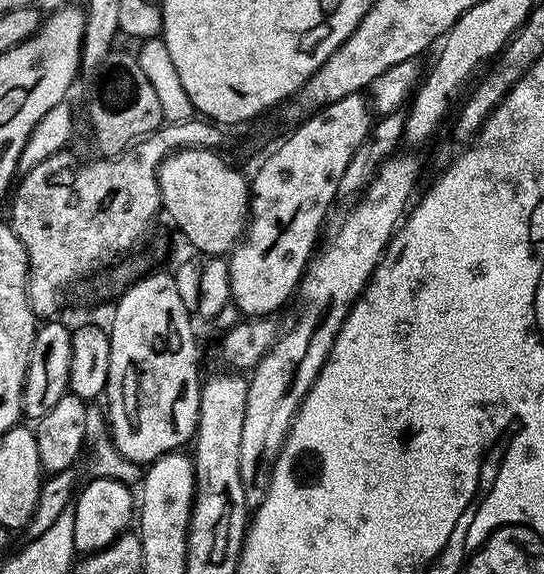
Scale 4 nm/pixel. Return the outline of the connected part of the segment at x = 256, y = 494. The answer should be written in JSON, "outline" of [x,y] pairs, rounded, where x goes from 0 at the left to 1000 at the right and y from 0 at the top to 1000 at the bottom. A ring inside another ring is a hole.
{"outline":[[[739,268],[706,279],[682,319],[669,331],[665,345],[658,347],[640,364],[647,366],[625,383],[623,395],[608,408],[608,416],[601,423],[596,420],[585,430],[583,441],[566,456],[557,484],[550,490],[546,507],[550,542],[542,547],[542,563],[529,575],[526,570],[515,580],[506,598],[498,601],[498,610],[487,613],[483,625],[471,634],[467,645],[460,646],[450,697],[450,735],[443,739],[443,780],[436,794],[436,808],[443,819],[443,843],[450,850],[450,871],[456,883],[472,883],[487,871],[498,841],[498,819],[506,814],[506,796],[513,793],[520,768],[528,765],[535,733],[542,728],[557,692],[570,683],[572,671],[579,667],[579,659],[590,648],[647,530],[675,500],[675,493],[682,488],[682,476],[704,451],[704,443],[719,423],[719,413],[726,409],[730,395],[750,371],[752,354],[757,350],[756,336],[770,317],[770,301],[776,300],[778,289],[770,284],[767,270]]]}

